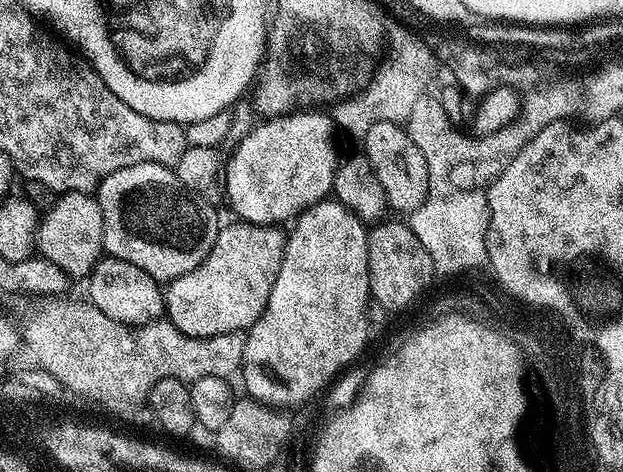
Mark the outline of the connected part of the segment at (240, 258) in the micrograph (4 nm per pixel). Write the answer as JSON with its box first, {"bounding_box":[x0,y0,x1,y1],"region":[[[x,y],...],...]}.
{"bounding_box":[164,220,285,338],"region":[[[232,220],[229,226],[227,223],[206,260],[194,272],[186,272],[186,276],[167,283],[164,290],[167,321],[191,338],[209,338],[235,330],[247,332],[262,316],[274,280],[278,280],[278,272],[284,267],[285,241],[285,231],[279,225],[255,226],[239,220]]]}

